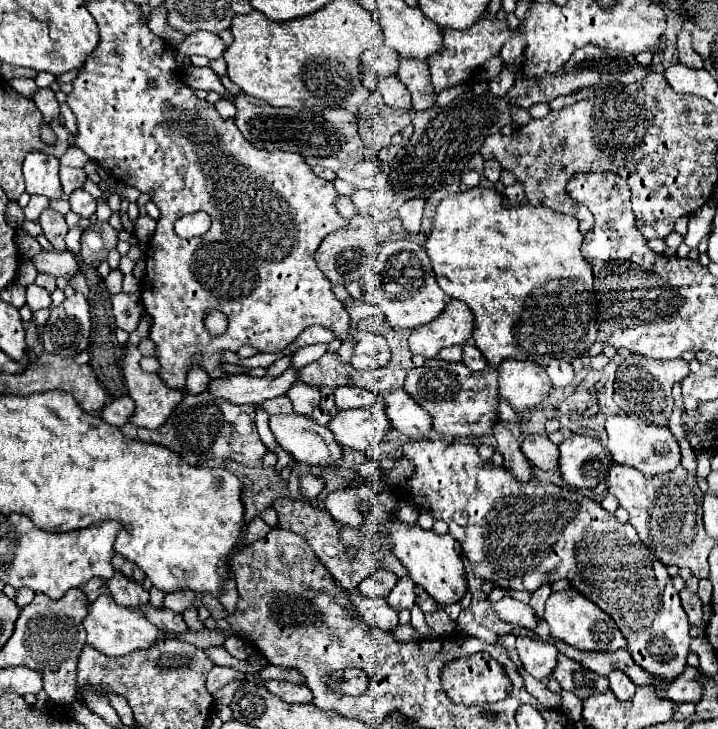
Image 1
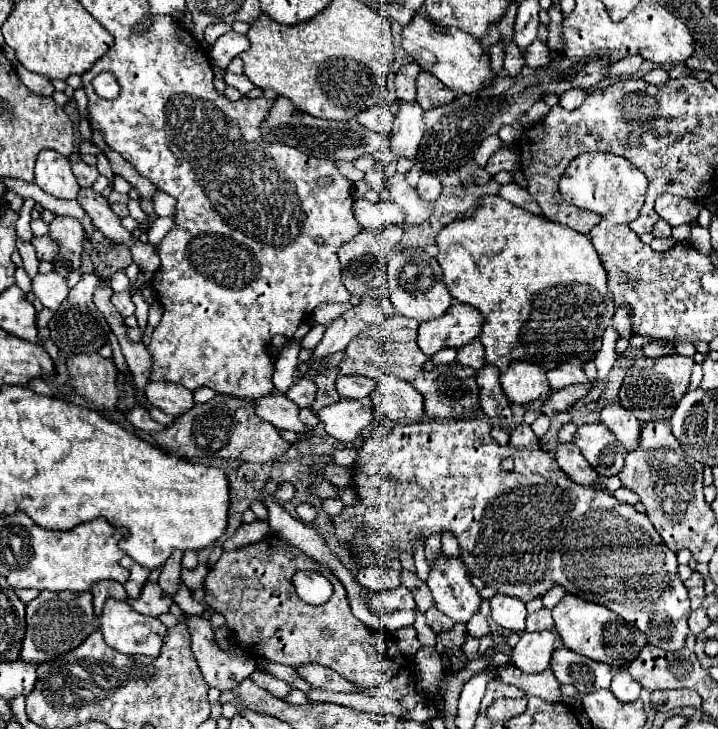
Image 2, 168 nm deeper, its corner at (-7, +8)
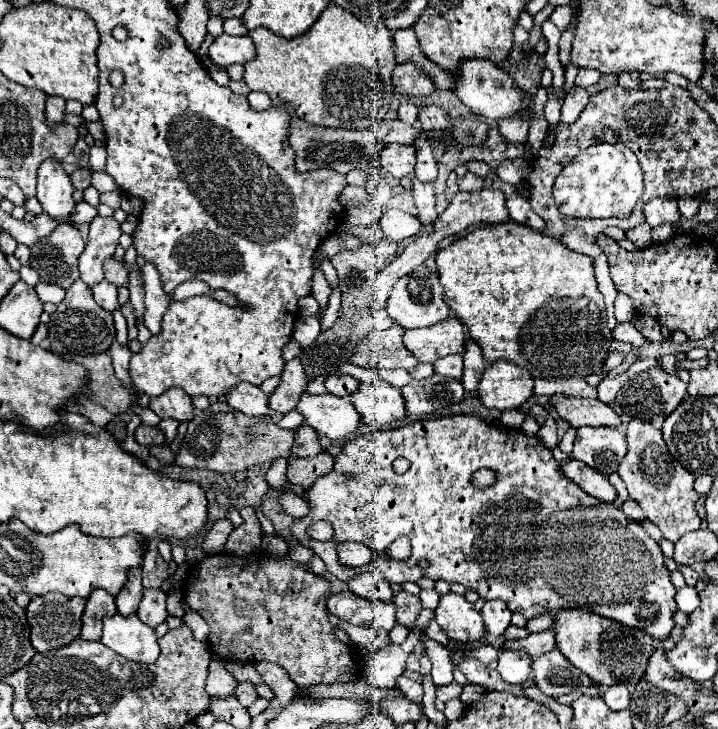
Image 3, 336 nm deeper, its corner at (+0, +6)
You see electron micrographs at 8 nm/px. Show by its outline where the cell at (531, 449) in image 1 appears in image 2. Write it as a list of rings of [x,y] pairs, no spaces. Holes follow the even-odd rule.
[[[561,442],[555,452],[555,460],[559,468],[577,484],[595,484],[597,474],[591,470],[591,466],[585,462],[585,458],[579,454],[577,446],[573,442]]]

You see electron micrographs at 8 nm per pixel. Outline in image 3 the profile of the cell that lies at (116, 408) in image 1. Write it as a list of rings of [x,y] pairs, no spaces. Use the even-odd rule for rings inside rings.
[[[138,426],[136,430],[136,442],[142,446],[160,446],[164,442],[164,434],[160,428],[152,426]]]

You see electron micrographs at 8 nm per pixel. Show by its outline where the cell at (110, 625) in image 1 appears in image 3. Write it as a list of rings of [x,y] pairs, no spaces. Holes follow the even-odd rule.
[[[114,614],[104,618],[104,634],[100,642],[126,660],[156,662],[160,656],[160,646],[154,630],[134,614]]]

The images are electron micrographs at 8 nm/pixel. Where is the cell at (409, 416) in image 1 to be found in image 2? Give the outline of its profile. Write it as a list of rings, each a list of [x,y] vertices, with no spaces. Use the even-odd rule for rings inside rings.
[[[383,376],[371,394],[373,410],[395,424],[417,422],[425,414],[423,396],[405,380],[397,376]]]

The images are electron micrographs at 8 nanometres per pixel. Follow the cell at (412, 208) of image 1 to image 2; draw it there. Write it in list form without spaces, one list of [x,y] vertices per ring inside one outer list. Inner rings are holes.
[[[421,174],[419,178],[419,184],[417,184],[417,192],[423,200],[427,202],[435,202],[441,194],[441,182],[437,176],[433,174]]]

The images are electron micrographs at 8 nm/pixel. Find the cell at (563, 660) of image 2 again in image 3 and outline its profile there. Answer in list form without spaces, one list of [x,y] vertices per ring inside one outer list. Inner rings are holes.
[[[552,650],[548,654],[534,658],[532,674],[540,692],[550,698],[570,694],[576,688],[592,686],[592,680],[588,680],[584,672],[568,664],[568,660],[562,656],[560,650]]]

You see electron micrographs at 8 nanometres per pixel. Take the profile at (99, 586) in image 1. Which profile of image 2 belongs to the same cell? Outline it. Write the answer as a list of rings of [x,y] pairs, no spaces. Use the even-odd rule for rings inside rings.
[[[103,580],[103,582],[95,582],[95,586],[91,588],[93,592],[93,606],[95,606],[95,616],[101,614],[101,608],[105,604],[107,598],[117,598],[117,600],[125,600],[127,592],[119,582],[111,582],[111,580]]]

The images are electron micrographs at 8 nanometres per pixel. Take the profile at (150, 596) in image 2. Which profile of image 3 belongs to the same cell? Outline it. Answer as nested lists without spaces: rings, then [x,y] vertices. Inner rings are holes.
[[[144,590],[142,602],[140,602],[140,608],[136,614],[142,622],[146,622],[152,628],[166,622],[166,618],[168,618],[166,594],[162,590]]]

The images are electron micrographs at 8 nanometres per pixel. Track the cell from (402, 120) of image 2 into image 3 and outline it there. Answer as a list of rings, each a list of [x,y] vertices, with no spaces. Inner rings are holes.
[[[388,144],[380,154],[380,164],[394,178],[404,178],[414,172],[416,150],[412,144]]]

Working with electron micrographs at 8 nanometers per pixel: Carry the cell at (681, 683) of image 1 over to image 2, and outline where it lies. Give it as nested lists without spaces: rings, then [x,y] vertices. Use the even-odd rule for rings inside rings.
[[[677,688],[677,690],[657,690],[651,694],[651,702],[659,712],[673,712],[679,708],[701,708],[701,698],[695,690]]]

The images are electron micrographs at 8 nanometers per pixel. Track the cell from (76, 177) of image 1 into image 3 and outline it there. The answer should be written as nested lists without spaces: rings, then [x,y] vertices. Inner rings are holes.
[[[76,168],[70,178],[72,178],[72,184],[76,190],[86,190],[90,186],[90,174],[92,170],[90,168]]]

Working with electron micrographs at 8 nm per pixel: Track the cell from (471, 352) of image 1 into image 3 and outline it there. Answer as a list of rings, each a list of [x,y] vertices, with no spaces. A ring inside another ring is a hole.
[[[452,354],[446,358],[440,358],[434,362],[434,372],[460,380],[462,378],[462,356],[460,354]]]

